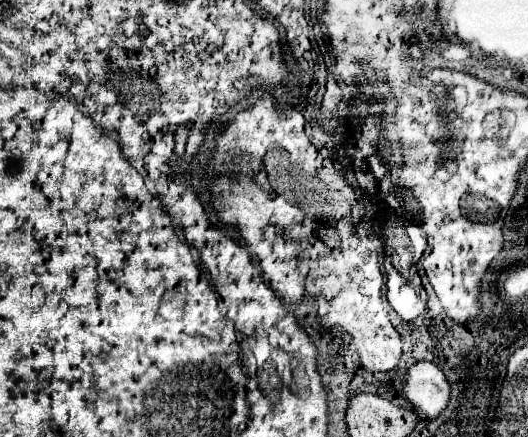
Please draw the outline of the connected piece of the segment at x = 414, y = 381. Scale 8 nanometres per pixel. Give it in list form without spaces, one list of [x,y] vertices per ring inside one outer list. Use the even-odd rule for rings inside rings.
[[[415,361],[405,371],[403,397],[413,409],[421,409],[423,417],[435,419],[449,403],[449,383],[435,363]]]

